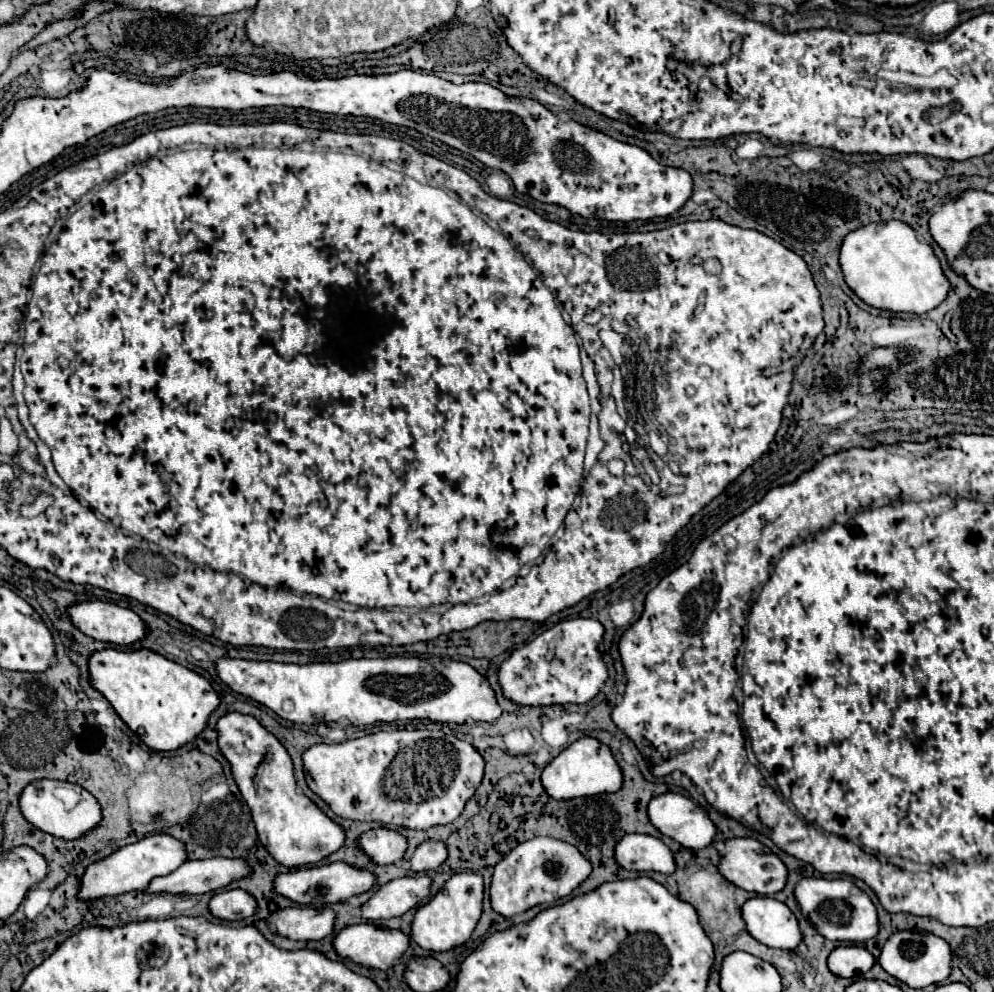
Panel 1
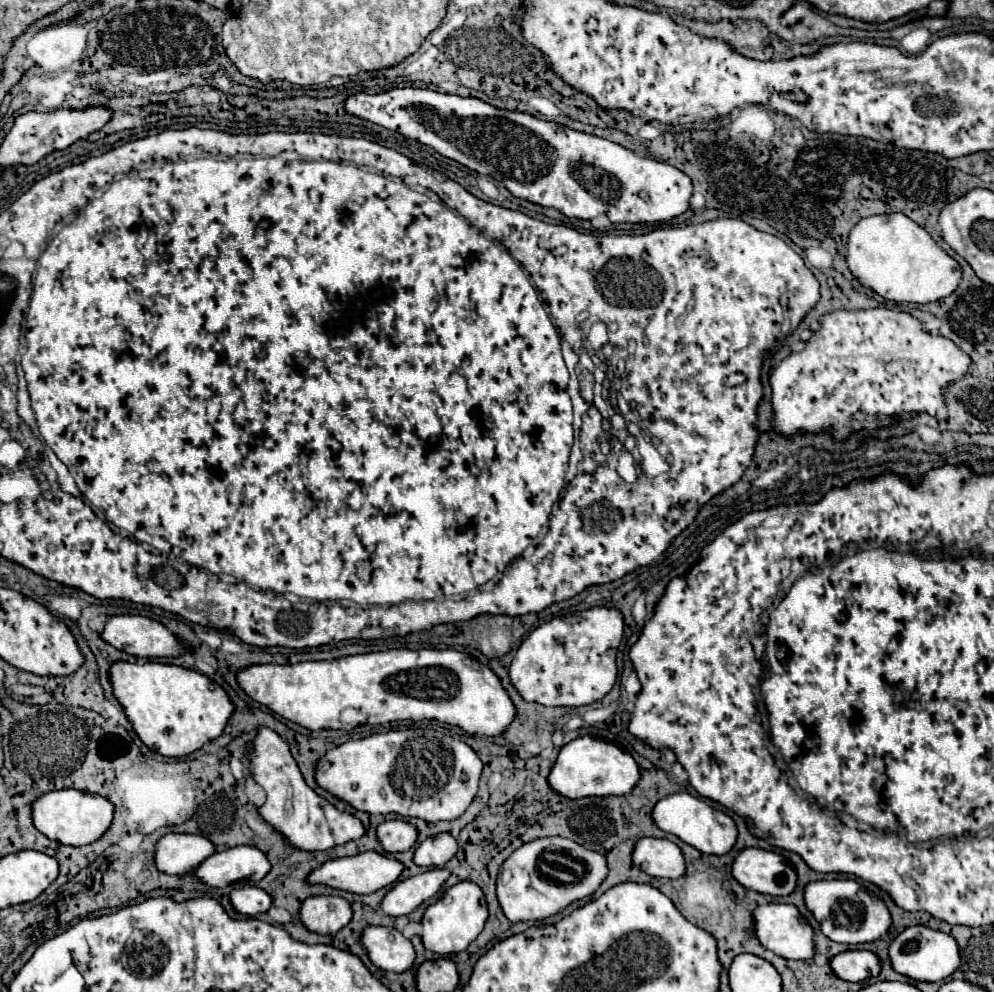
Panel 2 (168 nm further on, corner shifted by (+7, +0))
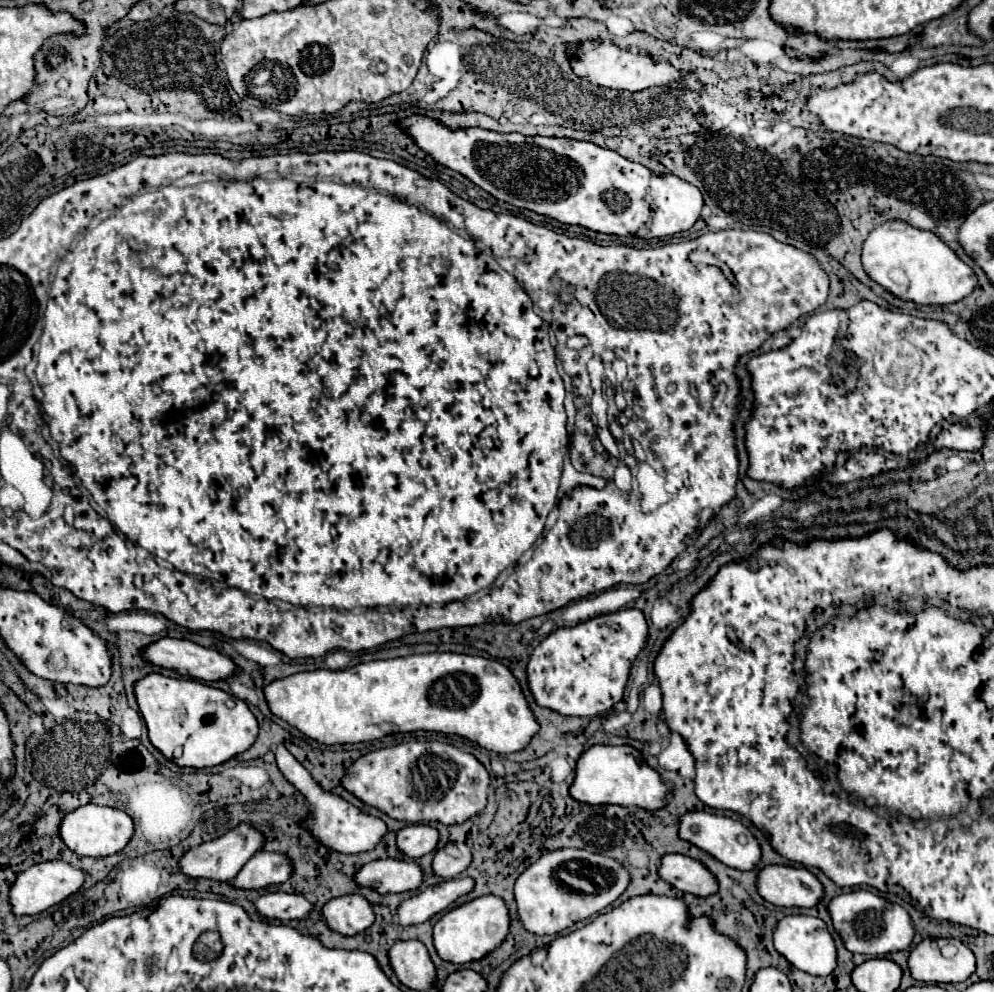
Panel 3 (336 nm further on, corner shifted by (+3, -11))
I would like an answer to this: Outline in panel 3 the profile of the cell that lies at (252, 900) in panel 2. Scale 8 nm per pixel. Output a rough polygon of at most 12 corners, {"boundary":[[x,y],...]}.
{"boundary":[[266,893],[254,901],[266,919],[306,917],[314,905],[290,893]]}

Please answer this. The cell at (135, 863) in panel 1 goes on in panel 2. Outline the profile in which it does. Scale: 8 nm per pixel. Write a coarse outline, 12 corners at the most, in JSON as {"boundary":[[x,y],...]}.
{"boundary":[[166,834],[156,866],[192,874],[214,852],[206,836]]}

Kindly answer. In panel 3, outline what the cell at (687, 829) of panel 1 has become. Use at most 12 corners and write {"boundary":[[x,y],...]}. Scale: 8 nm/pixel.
{"boundary":[[688,811],[680,839],[720,863],[750,871],[760,861],[740,821]]}

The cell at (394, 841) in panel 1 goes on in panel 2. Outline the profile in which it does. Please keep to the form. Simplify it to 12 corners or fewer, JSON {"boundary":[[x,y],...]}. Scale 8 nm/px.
{"boundary":[[406,820],[382,822],[376,834],[386,852],[406,852],[418,828]]}

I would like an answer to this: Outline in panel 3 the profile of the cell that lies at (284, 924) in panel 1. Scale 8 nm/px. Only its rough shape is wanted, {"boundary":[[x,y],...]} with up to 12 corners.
{"boundary":[[360,895],[328,901],[322,917],[344,937],[374,923],[372,907]]}

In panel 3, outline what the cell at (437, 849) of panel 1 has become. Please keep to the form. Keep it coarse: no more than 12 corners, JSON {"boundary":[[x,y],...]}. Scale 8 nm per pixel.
{"boundary":[[466,845],[438,849],[432,869],[442,879],[460,875],[472,861]]}

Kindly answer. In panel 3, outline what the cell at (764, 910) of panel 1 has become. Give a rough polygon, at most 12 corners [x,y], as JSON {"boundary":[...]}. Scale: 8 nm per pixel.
{"boundary":[[788,915],[776,951],[810,975],[834,971],[836,945],[822,919]]}

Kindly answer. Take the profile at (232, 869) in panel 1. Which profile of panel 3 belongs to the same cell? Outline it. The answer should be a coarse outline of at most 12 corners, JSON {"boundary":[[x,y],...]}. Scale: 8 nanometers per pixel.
{"boundary":[[258,851],[234,877],[236,889],[262,889],[290,877],[290,861]]}

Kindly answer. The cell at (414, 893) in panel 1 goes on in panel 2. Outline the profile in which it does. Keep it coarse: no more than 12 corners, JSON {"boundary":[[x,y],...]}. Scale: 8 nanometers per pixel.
{"boundary":[[450,870],[416,874],[384,896],[380,908],[394,918],[430,900]]}

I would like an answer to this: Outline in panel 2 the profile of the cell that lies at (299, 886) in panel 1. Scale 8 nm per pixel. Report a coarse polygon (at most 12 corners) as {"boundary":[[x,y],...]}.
{"boundary":[[378,852],[336,858],[308,882],[372,894],[404,864]]}

